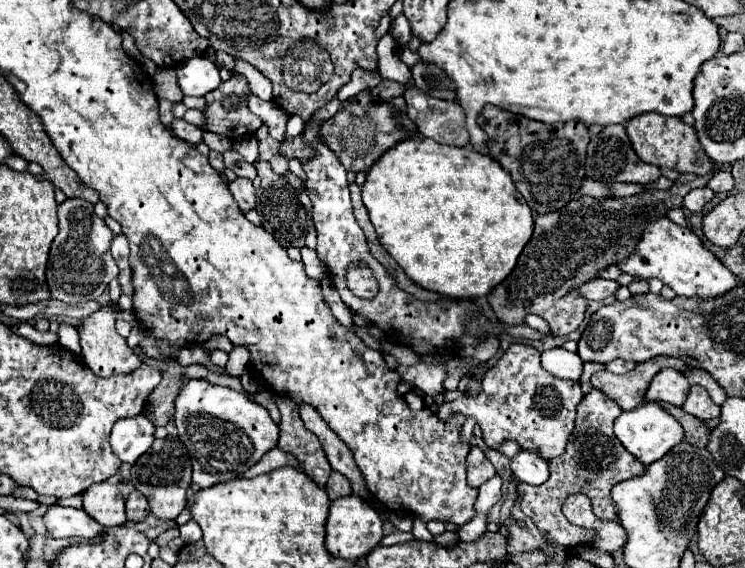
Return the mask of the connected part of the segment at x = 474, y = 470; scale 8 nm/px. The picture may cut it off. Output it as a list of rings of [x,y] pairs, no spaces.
[[[472,447],[468,455],[468,485],[480,487],[484,481],[492,479],[494,475],[496,475],[494,465],[486,459],[486,455],[478,447]]]

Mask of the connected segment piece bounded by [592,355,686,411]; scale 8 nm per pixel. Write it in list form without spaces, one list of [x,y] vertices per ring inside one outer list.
[[[656,357],[648,359],[644,363],[638,363],[630,373],[624,375],[614,375],[610,371],[598,371],[592,375],[592,387],[602,391],[606,397],[616,401],[622,411],[630,411],[638,405],[644,403],[644,393],[652,381],[652,377],[660,371],[672,367],[680,373],[686,371],[684,361],[676,357]]]

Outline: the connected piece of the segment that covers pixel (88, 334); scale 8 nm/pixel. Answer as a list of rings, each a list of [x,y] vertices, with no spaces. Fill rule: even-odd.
[[[110,305],[110,307],[102,307],[98,311],[94,311],[90,317],[82,319],[82,323],[76,327],[78,335],[80,335],[80,345],[82,345],[82,357],[84,363],[100,377],[110,377],[110,375],[120,375],[120,373],[130,373],[136,369],[136,365],[140,365],[140,357],[126,345],[126,339],[120,337],[116,333],[116,313],[120,313],[122,309],[118,305]]]

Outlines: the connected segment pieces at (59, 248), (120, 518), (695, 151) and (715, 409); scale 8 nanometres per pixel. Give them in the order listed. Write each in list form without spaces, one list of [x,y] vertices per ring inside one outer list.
[[[66,199],[58,205],[58,235],[52,241],[46,279],[52,293],[52,299],[64,303],[82,303],[98,299],[108,283],[118,275],[118,267],[110,255],[110,243],[114,239],[112,231],[100,219],[92,203],[84,199]]]
[[[96,483],[82,493],[84,511],[104,527],[118,527],[126,523],[124,497],[116,485]]]
[[[644,113],[626,123],[626,133],[632,141],[632,147],[638,157],[646,163],[658,167],[670,167],[678,173],[694,173],[694,175],[708,175],[712,161],[704,153],[694,127],[686,125],[682,119],[666,117],[660,113]]]
[[[694,385],[690,387],[690,393],[688,393],[688,399],[684,403],[684,409],[698,417],[700,421],[708,421],[708,419],[714,419],[714,417],[720,417],[720,407],[710,399],[710,395],[706,393],[704,387],[700,385]]]

